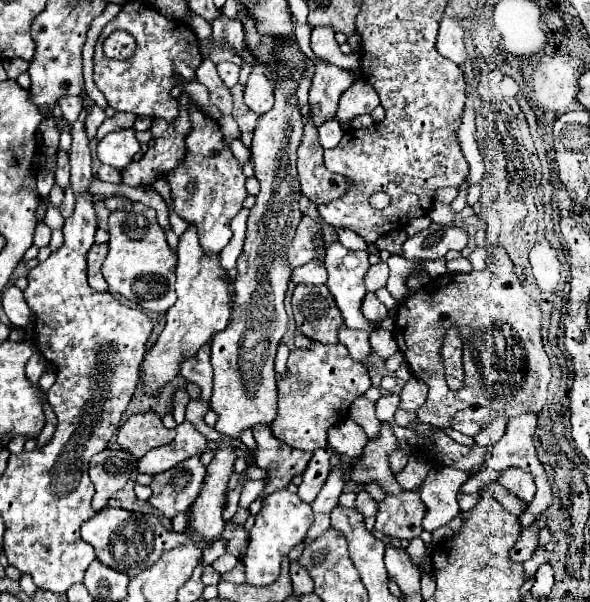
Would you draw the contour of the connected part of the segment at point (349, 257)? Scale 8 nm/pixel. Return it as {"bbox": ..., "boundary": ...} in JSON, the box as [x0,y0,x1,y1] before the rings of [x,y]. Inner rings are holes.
{"bbox":[326,241,378,333],"boundary":[[[340,241],[332,243],[326,247],[326,269],[328,269],[328,289],[342,313],[344,325],[348,329],[362,329],[368,333],[374,333],[378,327],[372,327],[372,323],[362,315],[360,307],[362,307],[362,299],[366,295],[366,287],[364,287],[364,275],[370,267],[368,263],[368,253],[366,251],[350,251],[346,247],[342,247]]]}

